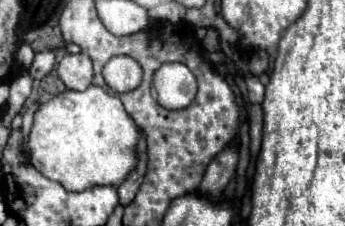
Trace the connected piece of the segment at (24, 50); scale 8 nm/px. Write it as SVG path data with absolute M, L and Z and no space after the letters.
M22 44L16 53L17 62L24 68L28 69L35 57L35 52L29 44Z

